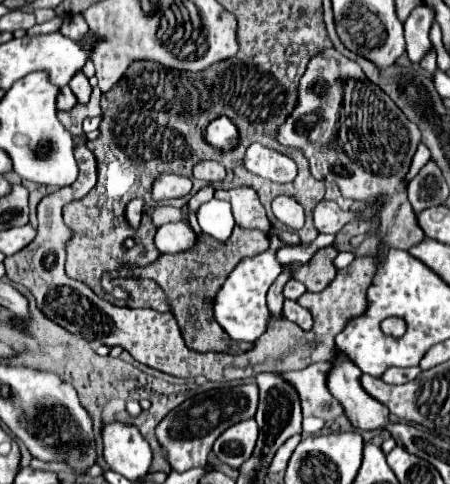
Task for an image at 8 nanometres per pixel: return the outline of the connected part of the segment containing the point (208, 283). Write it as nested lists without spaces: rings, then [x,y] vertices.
[[[234,227],[232,237],[226,243],[220,243],[208,235],[198,237],[196,245],[190,251],[174,253],[174,255],[160,255],[156,263],[142,269],[144,277],[154,279],[166,293],[168,303],[172,307],[172,313],[180,325],[182,337],[186,345],[194,351],[224,351],[224,353],[246,353],[254,343],[238,343],[222,331],[222,327],[214,321],[212,307],[214,307],[214,295],[220,291],[222,283],[226,281],[226,275],[248,255],[258,255],[258,251],[268,249],[268,237],[260,231],[248,231]]]

